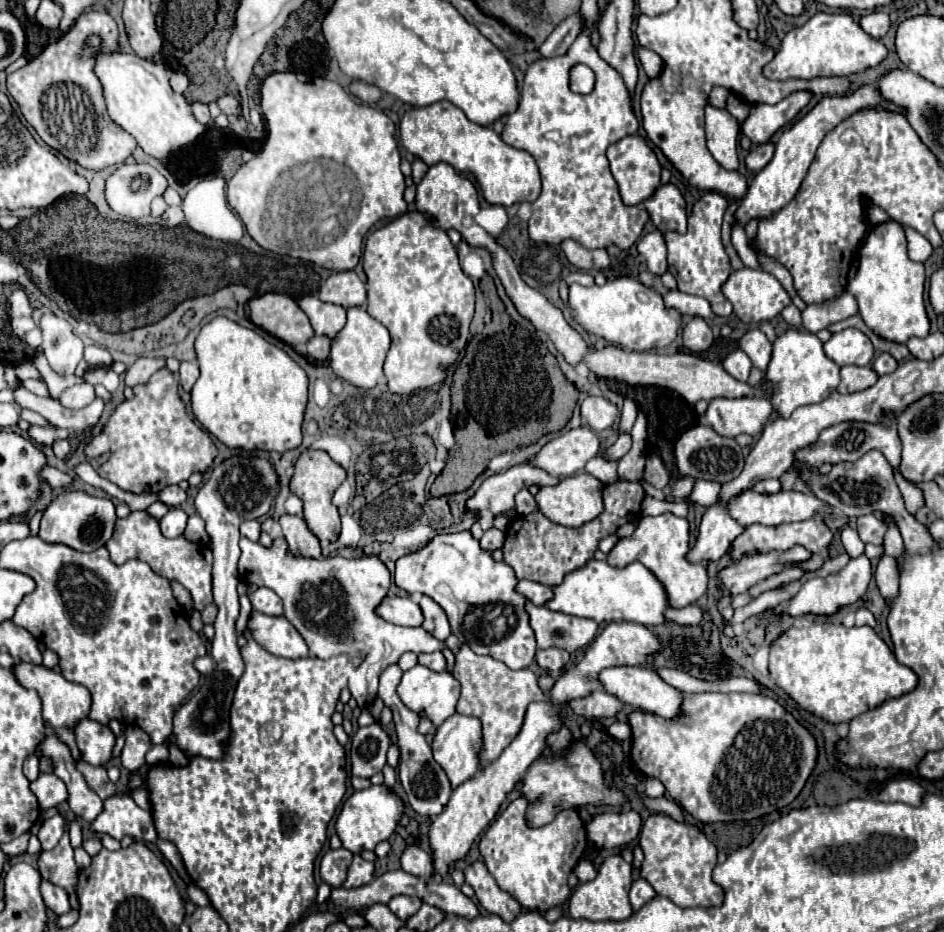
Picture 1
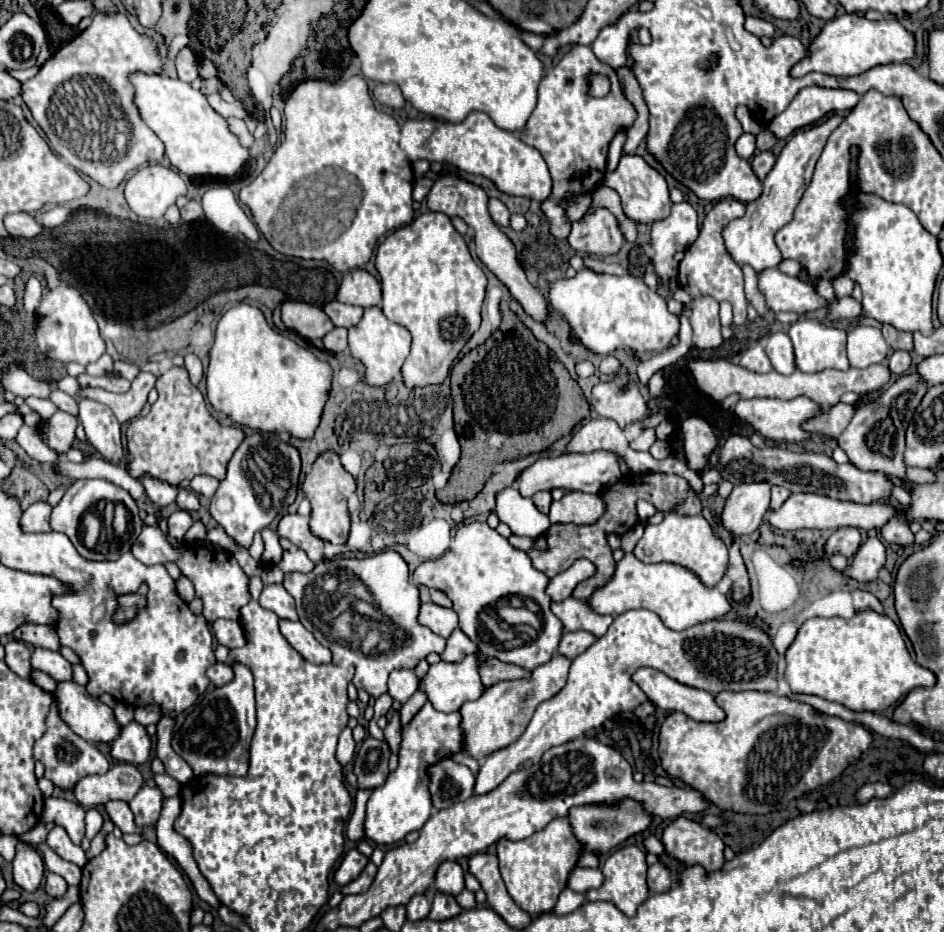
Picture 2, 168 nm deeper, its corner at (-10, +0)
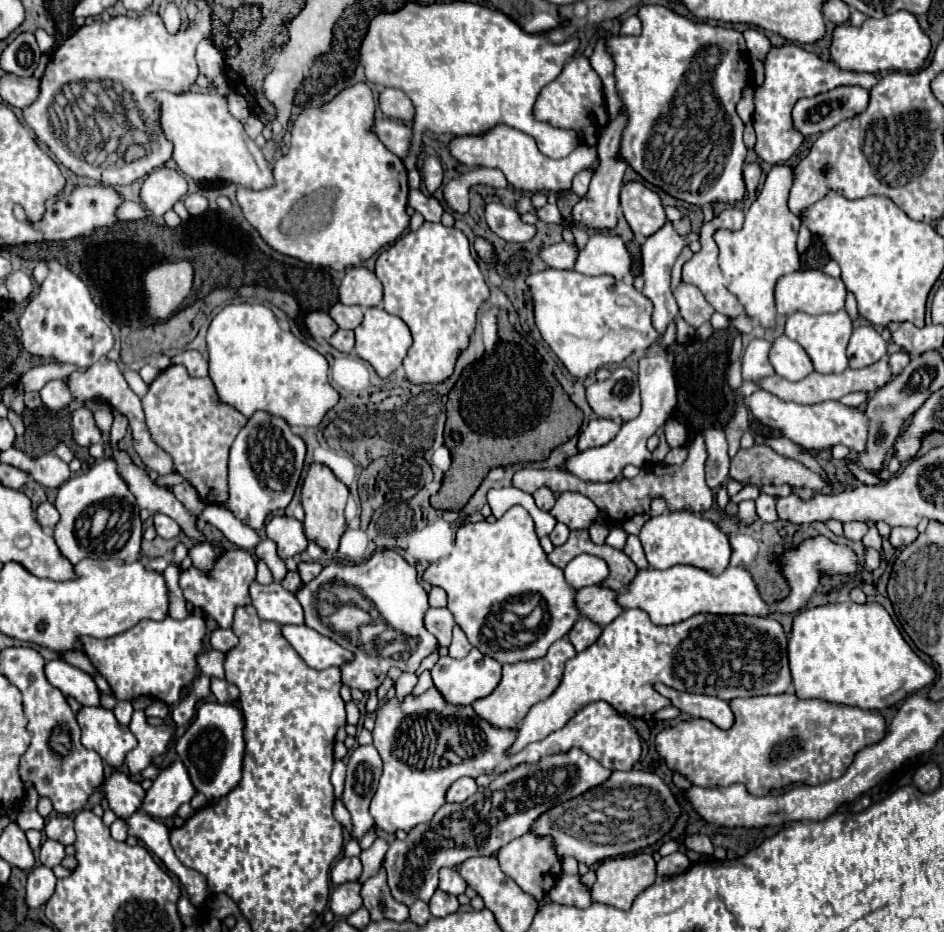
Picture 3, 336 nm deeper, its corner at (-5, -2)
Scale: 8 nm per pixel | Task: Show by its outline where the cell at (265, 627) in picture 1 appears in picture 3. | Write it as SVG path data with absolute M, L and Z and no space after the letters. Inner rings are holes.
M282 626L282 634L310 668L324 670L342 666L352 658L352 652L308 626Z

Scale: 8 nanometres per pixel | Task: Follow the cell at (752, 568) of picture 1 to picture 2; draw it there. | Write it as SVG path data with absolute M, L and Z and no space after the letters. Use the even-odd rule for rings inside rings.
M839 528L831 534L831 538L825 544L825 552L827 556L833 552L841 552L847 558L853 558L857 548L861 544L861 532L859 528Z

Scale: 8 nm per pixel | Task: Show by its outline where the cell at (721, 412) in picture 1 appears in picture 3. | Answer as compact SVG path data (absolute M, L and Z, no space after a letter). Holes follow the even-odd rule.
M758 390L742 400L742 404L752 412L752 416L782 432L784 438L800 444L802 448L810 452L820 452L824 448L832 448L836 444L844 444L850 450L862 452L866 448L866 434L868 434L868 422L864 414L858 408L842 406L840 402L820 402L820 404L796 404L796 402L782 402L774 394Z

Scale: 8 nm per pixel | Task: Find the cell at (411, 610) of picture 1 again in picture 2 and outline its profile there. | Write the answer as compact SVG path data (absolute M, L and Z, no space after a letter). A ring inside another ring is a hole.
M433 602L421 604L419 620L421 624L425 624L427 628L431 628L435 634L443 638L449 638L451 632L457 628L457 614L451 608L443 608Z

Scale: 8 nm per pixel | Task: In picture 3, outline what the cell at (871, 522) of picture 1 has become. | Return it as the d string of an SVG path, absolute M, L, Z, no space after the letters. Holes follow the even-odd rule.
M892 528L890 532L890 544L894 548L904 548L908 544L912 544L918 538L916 528Z

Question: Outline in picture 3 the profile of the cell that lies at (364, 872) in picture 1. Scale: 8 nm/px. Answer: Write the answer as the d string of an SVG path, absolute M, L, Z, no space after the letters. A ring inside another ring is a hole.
M346 882L334 888L332 896L330 896L330 908L336 916L350 916L352 912L356 912L362 906L362 898L360 898L360 882Z

